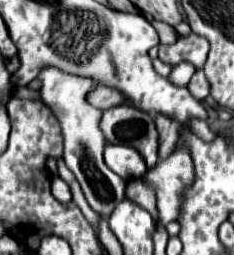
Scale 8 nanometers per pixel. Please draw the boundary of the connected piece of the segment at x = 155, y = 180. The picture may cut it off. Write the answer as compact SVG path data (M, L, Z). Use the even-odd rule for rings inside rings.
M174 150L168 160L160 160L158 166L148 174L150 182L156 186L158 198L158 226L166 226L176 220L180 214L180 198L184 196L184 186L192 184L192 158L188 158L188 150Z

